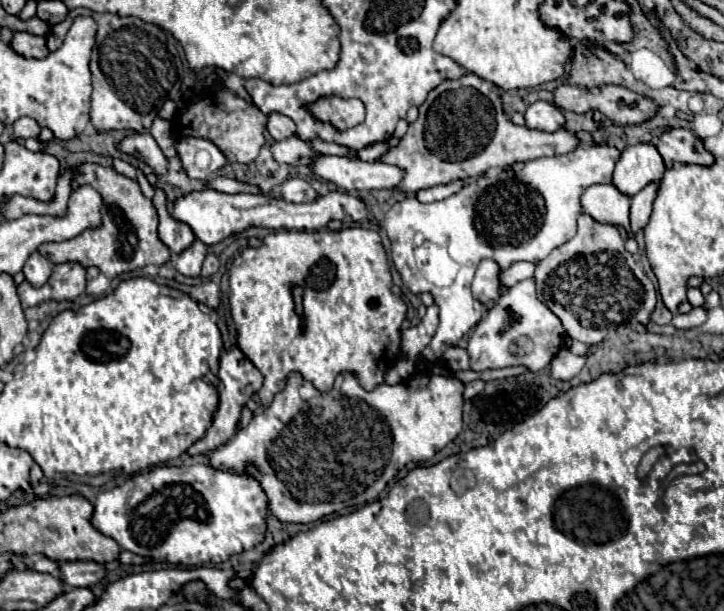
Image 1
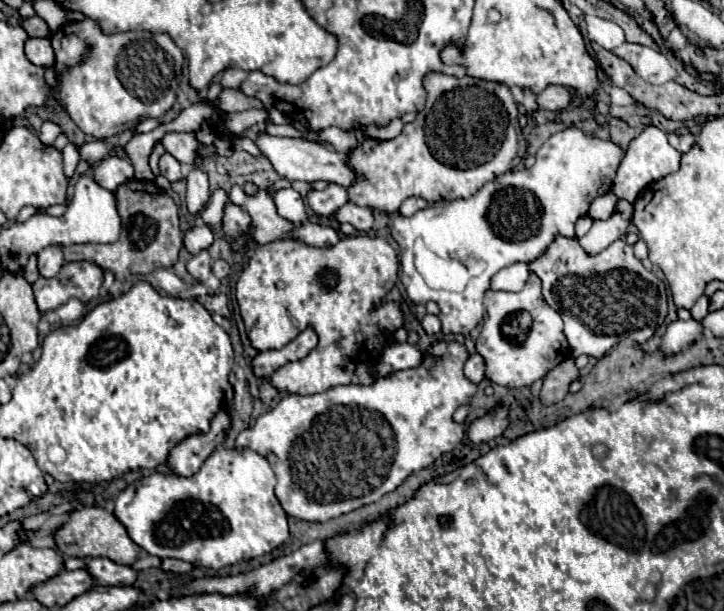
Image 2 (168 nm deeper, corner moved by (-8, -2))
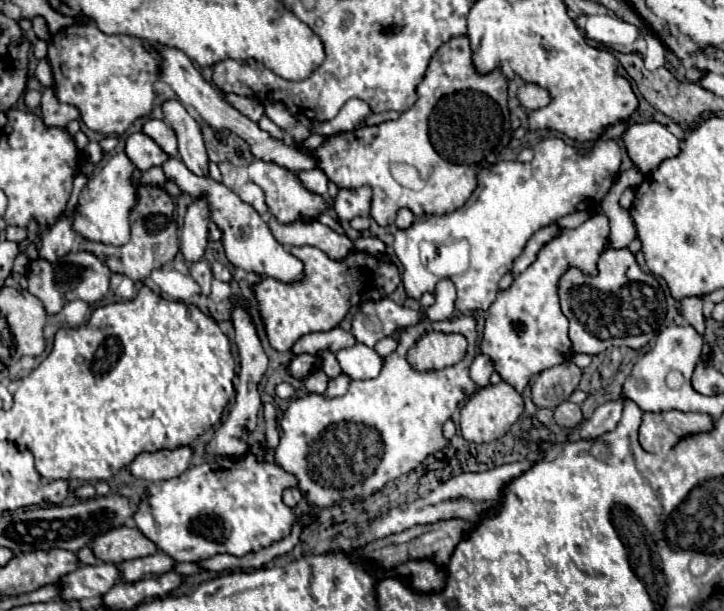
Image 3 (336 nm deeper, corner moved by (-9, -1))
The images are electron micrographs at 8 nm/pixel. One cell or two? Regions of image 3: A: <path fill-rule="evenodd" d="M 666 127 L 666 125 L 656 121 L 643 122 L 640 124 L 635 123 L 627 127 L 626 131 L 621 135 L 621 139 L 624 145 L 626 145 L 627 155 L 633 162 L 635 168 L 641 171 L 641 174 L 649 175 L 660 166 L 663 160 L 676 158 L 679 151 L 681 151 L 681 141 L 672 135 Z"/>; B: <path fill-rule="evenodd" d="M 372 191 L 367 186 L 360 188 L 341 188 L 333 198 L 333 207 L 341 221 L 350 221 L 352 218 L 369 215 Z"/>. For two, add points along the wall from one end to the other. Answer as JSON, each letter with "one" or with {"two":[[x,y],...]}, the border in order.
{"A":"one","B":"one"}

